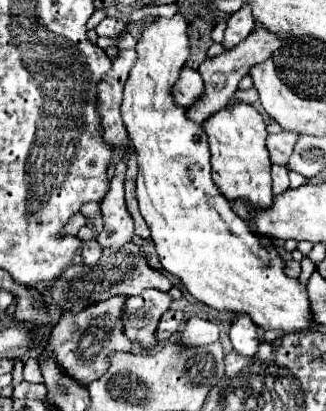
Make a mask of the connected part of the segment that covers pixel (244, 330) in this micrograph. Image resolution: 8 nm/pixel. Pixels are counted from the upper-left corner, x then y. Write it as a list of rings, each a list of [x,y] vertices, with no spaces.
[[[243,314],[235,316],[231,330],[229,330],[229,340],[233,344],[233,350],[241,356],[253,358],[261,346],[257,330],[259,330],[259,326],[255,326],[255,322],[251,322],[251,318],[247,318]]]

